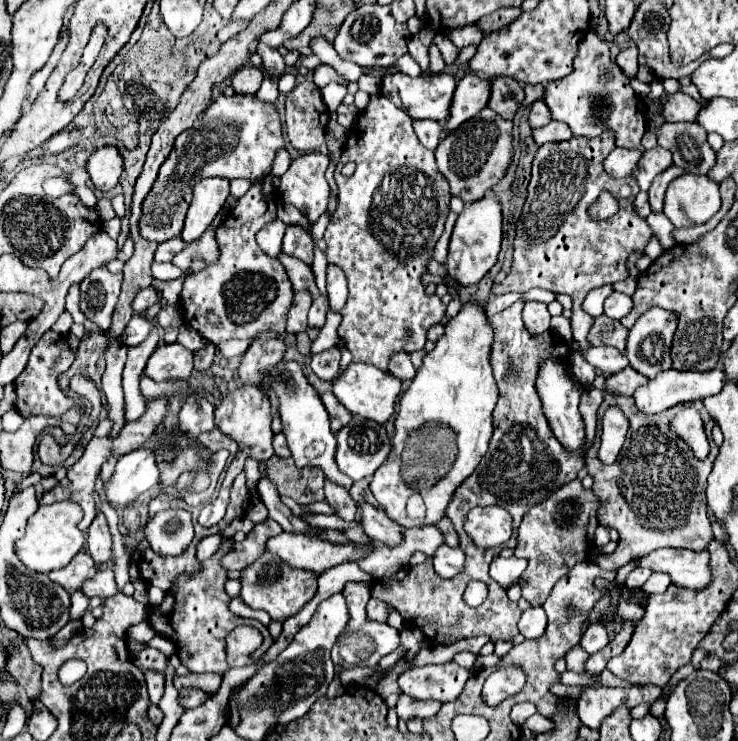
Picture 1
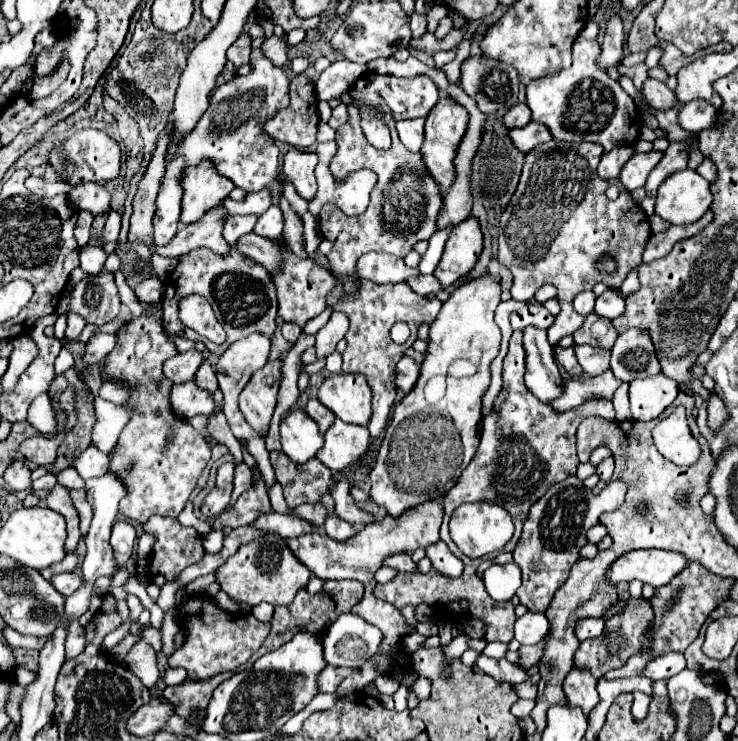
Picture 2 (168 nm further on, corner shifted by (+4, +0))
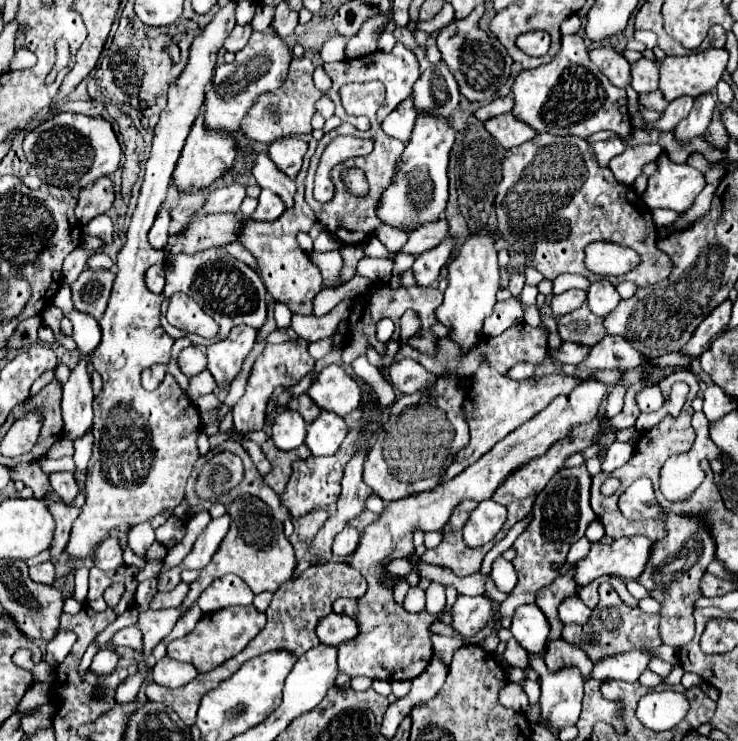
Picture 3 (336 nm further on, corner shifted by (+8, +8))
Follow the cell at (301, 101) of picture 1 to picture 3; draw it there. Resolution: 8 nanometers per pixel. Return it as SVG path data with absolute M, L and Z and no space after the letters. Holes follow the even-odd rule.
M306 56L294 58L290 62L286 82L272 92L260 94L258 100L248 110L248 114L242 118L242 122L240 122L242 134L248 136L254 142L264 142L264 144L270 144L272 140L278 140L278 138L284 138L284 136L310 134L312 132L310 118L316 112L314 104L322 96L322 92L312 82L312 72L314 72L314 64L312 64L310 58L306 58Z

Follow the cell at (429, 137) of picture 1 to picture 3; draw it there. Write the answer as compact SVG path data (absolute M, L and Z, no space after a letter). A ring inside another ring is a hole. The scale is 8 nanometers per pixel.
M408 98L408 100L400 102L396 106L396 110L392 110L386 116L386 120L382 124L382 130L384 130L386 136L408 142L408 136L414 128L414 120L416 120L416 112L412 112L412 98Z

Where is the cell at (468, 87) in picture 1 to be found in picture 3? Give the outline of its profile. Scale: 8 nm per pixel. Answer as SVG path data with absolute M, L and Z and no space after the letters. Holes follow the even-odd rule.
M418 116L412 136L396 164L396 174L380 196L376 216L394 228L414 230L422 224L436 222L444 216L448 202L448 152L454 144L454 130L448 120L436 120L436 116Z

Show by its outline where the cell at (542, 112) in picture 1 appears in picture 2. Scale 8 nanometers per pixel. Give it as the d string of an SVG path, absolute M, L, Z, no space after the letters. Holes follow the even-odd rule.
M516 104L506 116L504 116L504 124L508 128L522 128L524 124L528 124L532 120L532 112L528 108L528 104Z

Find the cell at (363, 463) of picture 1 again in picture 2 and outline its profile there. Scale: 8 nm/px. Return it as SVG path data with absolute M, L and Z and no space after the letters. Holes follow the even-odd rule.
M336 420L324 434L324 448L316 458L320 458L320 462L324 462L332 472L346 472L362 460L368 446L370 432L366 426Z

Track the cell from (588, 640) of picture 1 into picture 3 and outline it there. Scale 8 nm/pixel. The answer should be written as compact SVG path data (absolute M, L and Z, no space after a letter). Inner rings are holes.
M570 596L568 600L564 600L558 608L558 614L560 614L560 620L562 622L576 622L576 624L582 624L584 620L588 620L590 616L590 608L578 598L578 596Z

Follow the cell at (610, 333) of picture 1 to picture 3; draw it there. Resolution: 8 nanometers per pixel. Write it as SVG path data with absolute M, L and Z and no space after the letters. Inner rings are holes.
M580 306L576 312L564 314L558 318L558 334L562 340L576 342L592 348L606 334L602 328L602 318L590 312L588 306Z

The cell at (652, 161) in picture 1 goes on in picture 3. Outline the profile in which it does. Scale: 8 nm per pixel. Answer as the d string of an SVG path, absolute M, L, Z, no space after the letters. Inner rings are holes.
M644 144L644 146L626 148L620 156L612 158L610 170L614 172L614 178L620 184L630 186L642 174L642 168L648 162L654 162L660 156L660 152L662 152L662 148L658 144Z

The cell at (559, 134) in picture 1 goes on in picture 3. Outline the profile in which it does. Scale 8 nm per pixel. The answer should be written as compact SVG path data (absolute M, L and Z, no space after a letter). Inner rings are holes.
M500 114L484 122L484 128L500 142L502 148L514 148L532 140L532 128L520 124L512 114Z

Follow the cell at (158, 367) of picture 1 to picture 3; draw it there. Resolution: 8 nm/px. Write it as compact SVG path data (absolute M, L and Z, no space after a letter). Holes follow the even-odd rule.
M188 346L180 352L178 356L178 366L182 370L184 376L192 378L196 374L200 374L202 370L206 370L206 356L198 346Z

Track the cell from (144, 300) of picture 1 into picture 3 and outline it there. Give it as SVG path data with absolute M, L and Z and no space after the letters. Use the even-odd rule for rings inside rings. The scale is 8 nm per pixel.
M158 262L148 268L146 286L154 294L162 294L162 290L164 290L164 262Z

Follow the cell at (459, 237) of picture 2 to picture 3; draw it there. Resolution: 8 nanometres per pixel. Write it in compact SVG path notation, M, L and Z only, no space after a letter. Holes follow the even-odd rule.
M446 238L444 244L440 244L438 248L432 248L432 252L424 252L424 256L416 258L416 262L412 264L412 274L414 274L416 286L426 288L426 286L430 286L438 278L440 268L450 258L452 246L454 246L454 240Z

